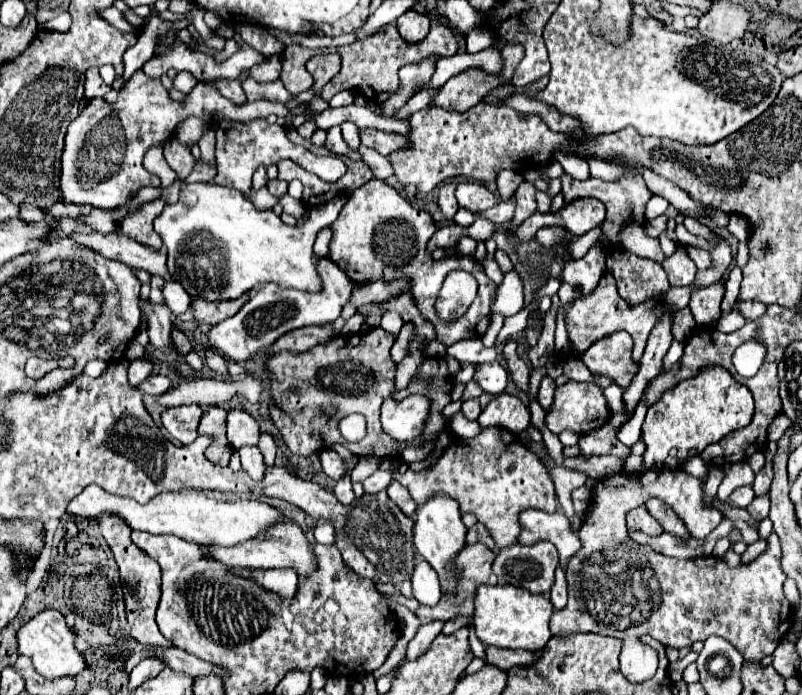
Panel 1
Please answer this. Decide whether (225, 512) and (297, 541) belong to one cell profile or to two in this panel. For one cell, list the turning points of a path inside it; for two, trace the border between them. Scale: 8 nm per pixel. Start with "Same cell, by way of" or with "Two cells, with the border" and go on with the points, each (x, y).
Two cells, with the border (211, 545), (224, 547), (239, 545), (254, 539), (254, 537), (258, 537), (258, 535), (266, 534), (277, 524), (296, 523)

